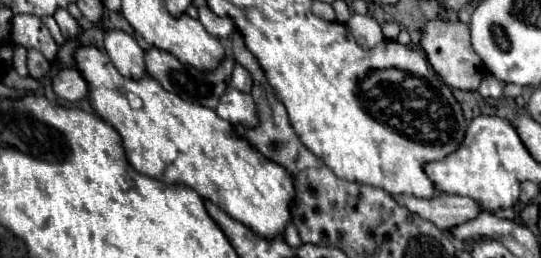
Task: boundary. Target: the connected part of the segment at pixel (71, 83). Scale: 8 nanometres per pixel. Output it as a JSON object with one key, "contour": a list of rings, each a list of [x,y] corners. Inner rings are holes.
{"contour":[[[62,69],[54,79],[54,91],[66,101],[78,101],[88,95],[88,85],[76,69]]]}

